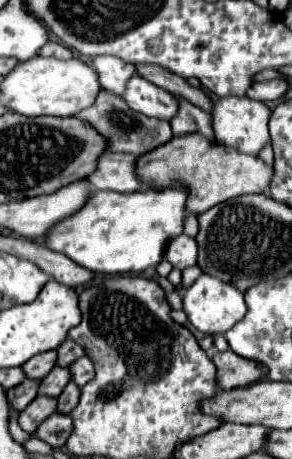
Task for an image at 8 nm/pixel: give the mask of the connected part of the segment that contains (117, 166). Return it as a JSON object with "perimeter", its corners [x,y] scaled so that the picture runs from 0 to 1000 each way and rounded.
{"perimeter":[[[356,331],[336,344],[329,370],[295,383],[315,410],[329,414],[390,414],[390,418],[459,418],[486,414],[493,401],[466,388],[466,340],[418,331]]]}

